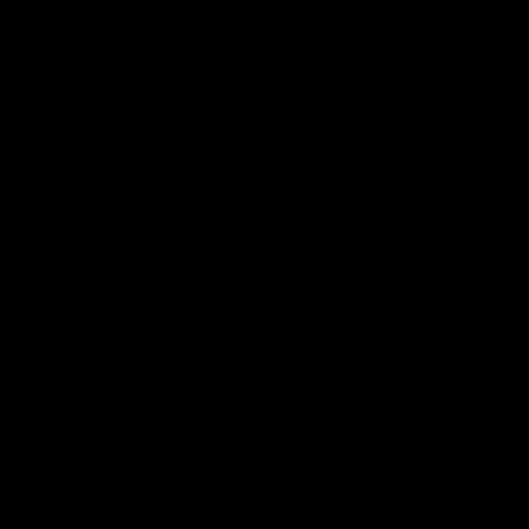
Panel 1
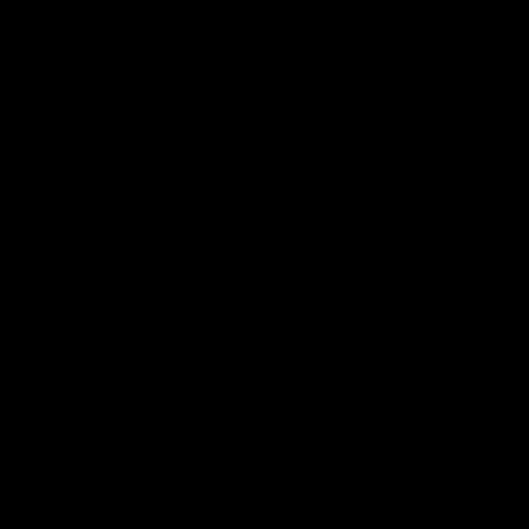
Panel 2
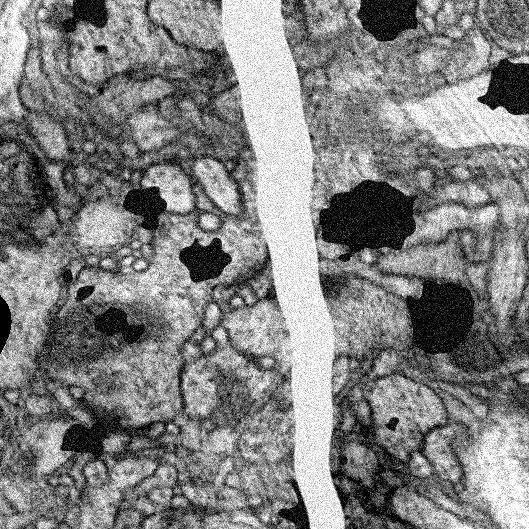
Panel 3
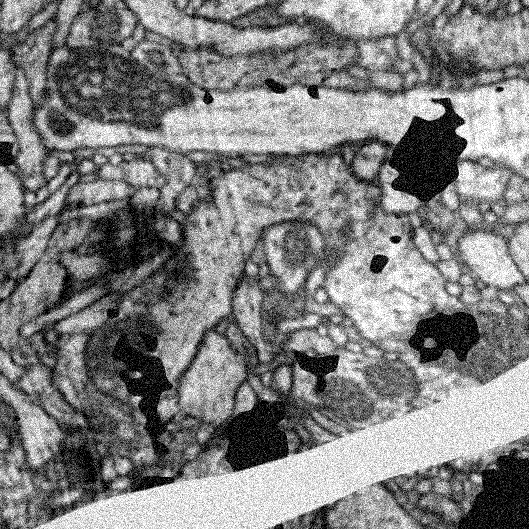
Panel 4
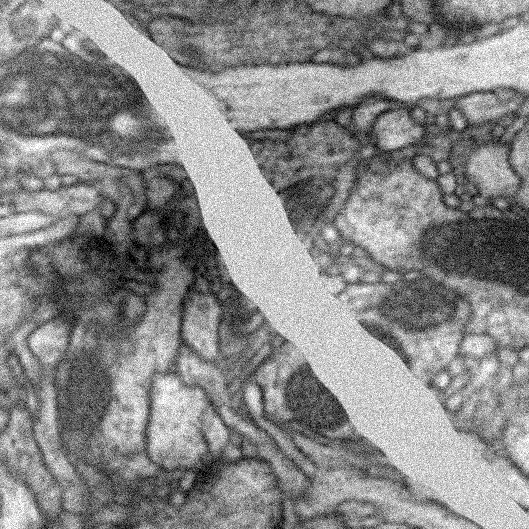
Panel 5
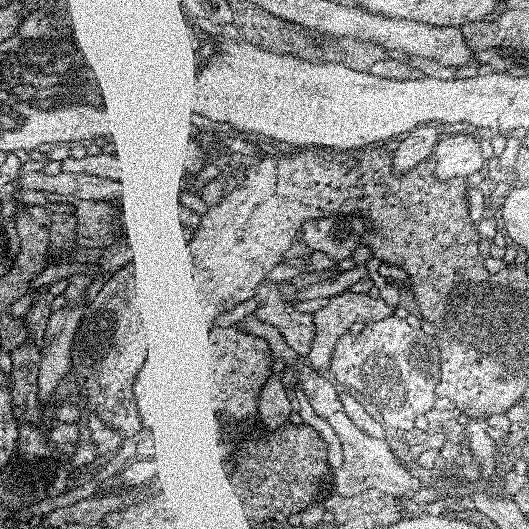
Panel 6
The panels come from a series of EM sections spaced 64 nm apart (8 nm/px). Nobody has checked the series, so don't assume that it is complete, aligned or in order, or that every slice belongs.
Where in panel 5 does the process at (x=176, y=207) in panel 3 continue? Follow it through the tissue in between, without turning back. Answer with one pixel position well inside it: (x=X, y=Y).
(x=395, y=132)

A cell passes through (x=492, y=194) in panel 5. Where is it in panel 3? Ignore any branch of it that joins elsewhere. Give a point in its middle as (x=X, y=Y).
(x=101, y=223)

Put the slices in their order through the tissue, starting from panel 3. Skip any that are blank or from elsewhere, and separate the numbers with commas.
3, 6, 4, 5

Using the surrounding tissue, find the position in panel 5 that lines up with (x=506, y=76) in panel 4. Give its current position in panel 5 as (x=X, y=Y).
(x=507, y=27)

